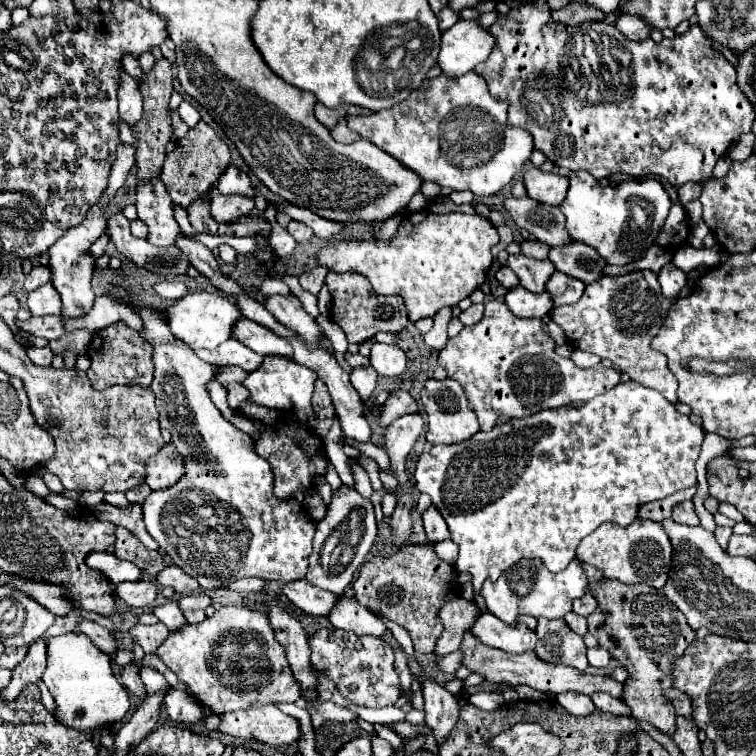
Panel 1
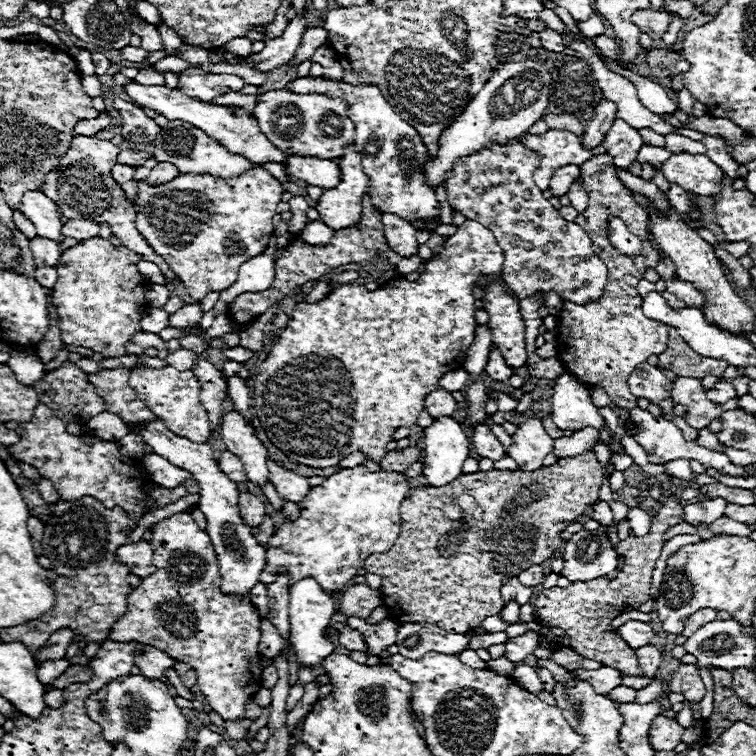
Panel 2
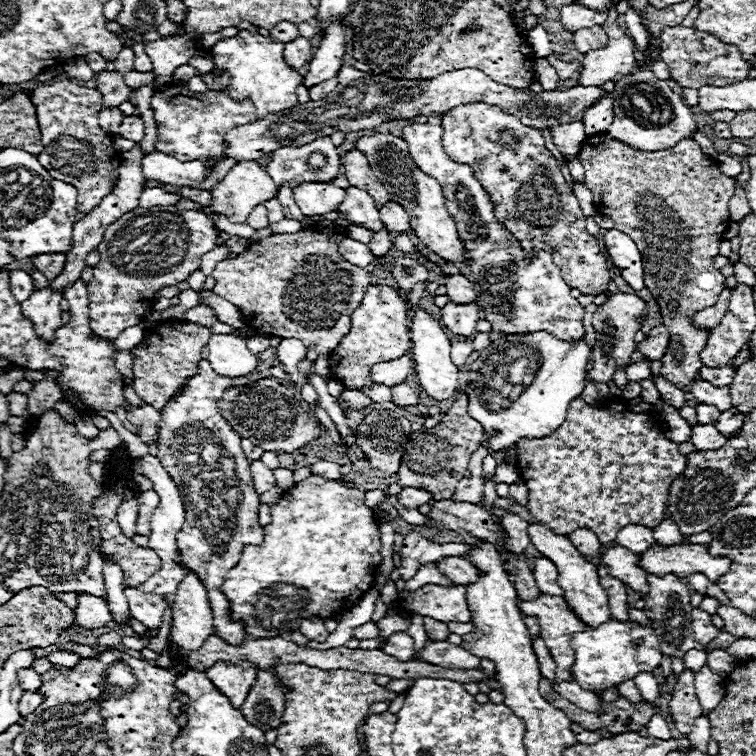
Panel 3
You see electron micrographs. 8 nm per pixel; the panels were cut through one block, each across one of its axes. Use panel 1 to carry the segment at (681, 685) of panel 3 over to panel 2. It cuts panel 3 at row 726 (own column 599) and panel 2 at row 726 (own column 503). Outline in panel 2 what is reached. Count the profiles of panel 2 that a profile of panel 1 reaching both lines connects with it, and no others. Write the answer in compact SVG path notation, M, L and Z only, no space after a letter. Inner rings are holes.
M658 716L648 732L652 748L656 748L656 752L674 750L680 744L682 734L684 728L676 722L676 718L666 718L666 716Z

